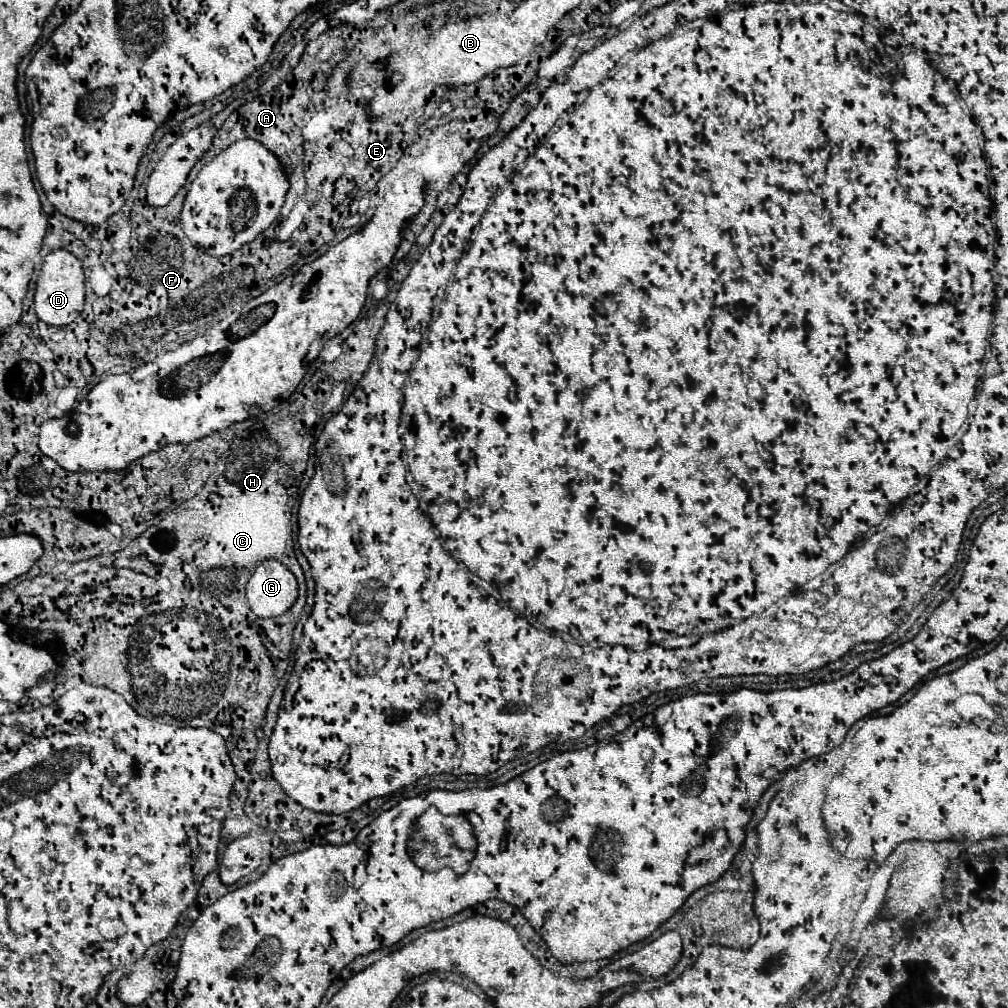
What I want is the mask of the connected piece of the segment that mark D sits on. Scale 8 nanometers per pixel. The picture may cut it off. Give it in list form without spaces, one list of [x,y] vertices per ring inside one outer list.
[[[53,249],[45,257],[43,267],[37,275],[33,299],[35,299],[35,313],[43,323],[51,327],[63,327],[73,323],[81,315],[85,301],[85,275],[81,261],[65,249]]]

